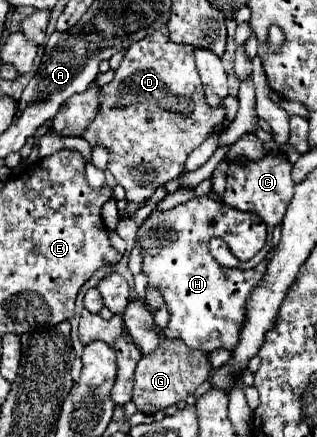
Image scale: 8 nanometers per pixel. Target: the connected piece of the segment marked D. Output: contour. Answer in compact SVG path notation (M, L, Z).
M162 26L154 34L142 38L140 42L134 42L126 50L114 80L100 88L98 116L84 130L82 138L86 138L92 146L100 144L108 148L110 152L108 170L118 180L118 184L126 190L126 198L130 202L144 202L154 194L156 188L178 178L184 170L188 154L198 144L202 144L204 138L212 132L212 128L222 122L226 116L224 108L208 106L192 52L194 48L190 44L172 42L168 36L168 28Z

